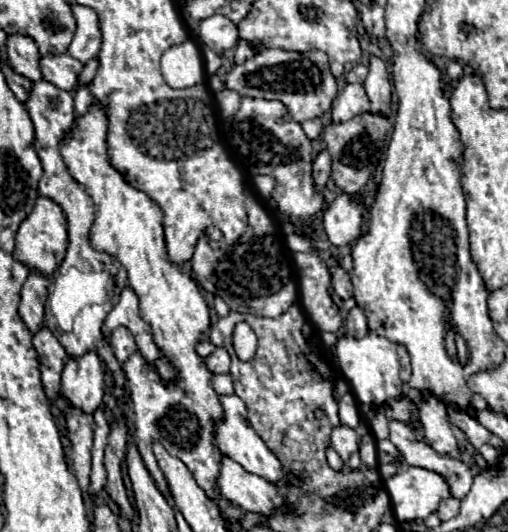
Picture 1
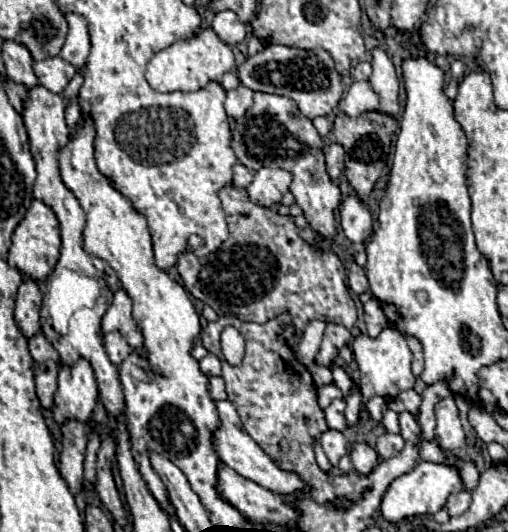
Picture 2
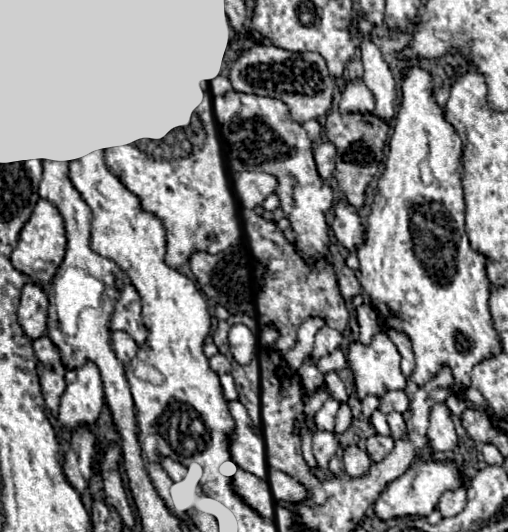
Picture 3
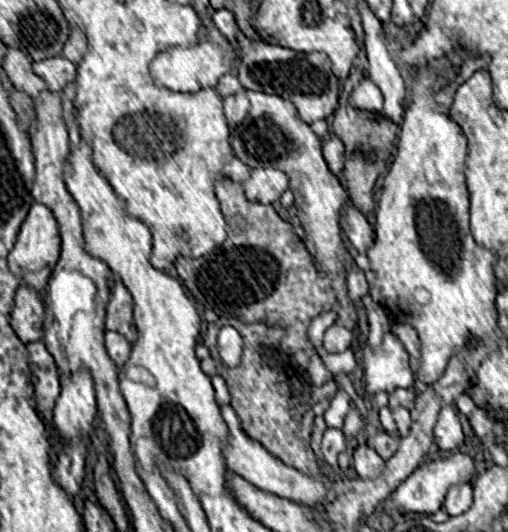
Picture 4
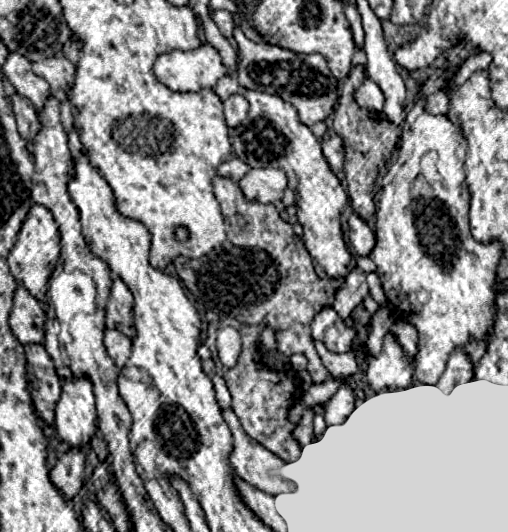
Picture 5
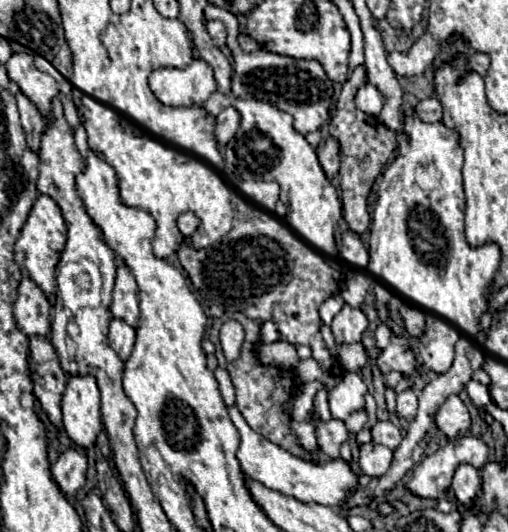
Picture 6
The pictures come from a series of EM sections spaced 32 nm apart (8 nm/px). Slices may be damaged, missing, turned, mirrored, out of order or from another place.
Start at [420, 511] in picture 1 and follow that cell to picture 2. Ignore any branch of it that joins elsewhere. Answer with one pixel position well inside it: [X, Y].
[424, 491]

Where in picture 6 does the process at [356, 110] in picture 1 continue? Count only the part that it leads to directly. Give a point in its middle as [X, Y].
[371, 100]

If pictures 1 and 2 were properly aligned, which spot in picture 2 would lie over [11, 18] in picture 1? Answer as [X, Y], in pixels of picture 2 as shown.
[4, 21]

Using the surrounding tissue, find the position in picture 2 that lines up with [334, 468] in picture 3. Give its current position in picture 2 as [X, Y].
[344, 466]

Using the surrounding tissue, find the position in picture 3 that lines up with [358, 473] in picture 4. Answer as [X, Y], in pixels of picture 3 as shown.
[349, 475]

